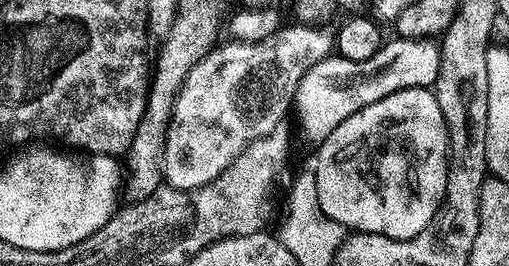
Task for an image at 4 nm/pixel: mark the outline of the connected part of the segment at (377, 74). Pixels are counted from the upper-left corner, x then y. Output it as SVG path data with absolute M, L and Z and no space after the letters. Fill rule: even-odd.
M401 38L385 41L370 60L346 60L339 56L324 58L298 84L295 109L304 113L304 130L315 140L323 140L354 112L375 104L406 88L435 87L440 72L441 43L431 38Z

